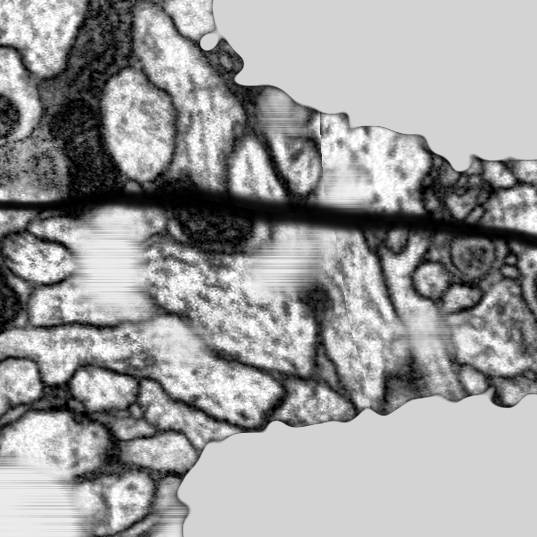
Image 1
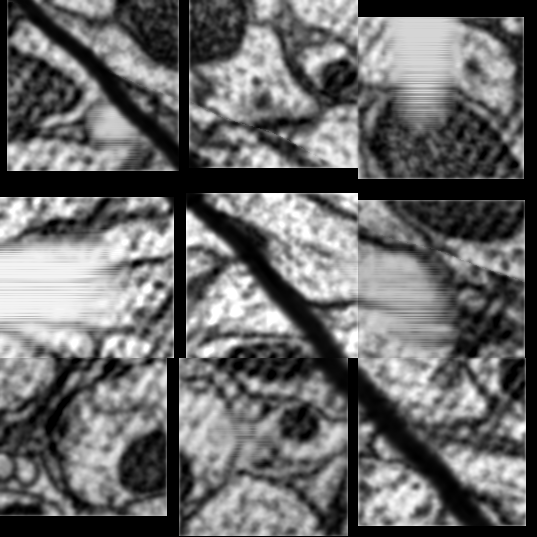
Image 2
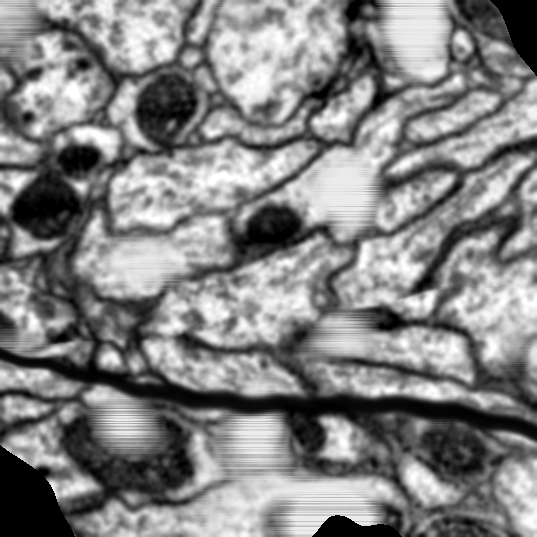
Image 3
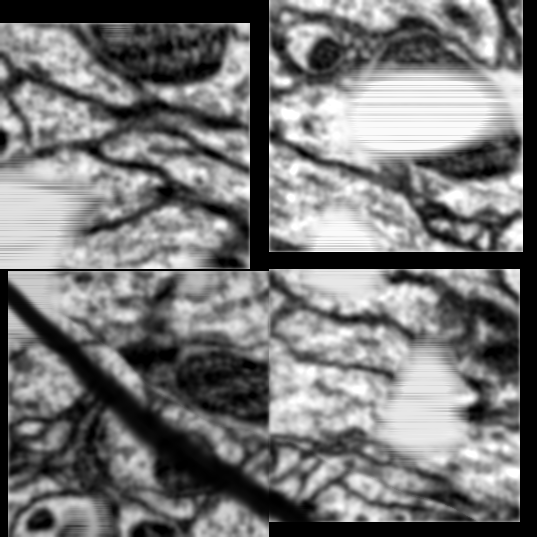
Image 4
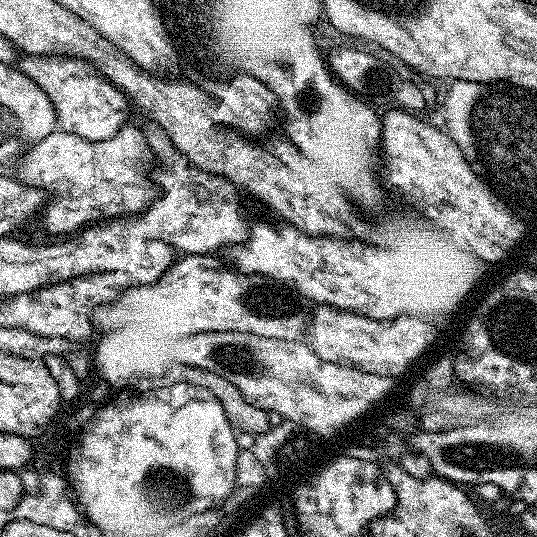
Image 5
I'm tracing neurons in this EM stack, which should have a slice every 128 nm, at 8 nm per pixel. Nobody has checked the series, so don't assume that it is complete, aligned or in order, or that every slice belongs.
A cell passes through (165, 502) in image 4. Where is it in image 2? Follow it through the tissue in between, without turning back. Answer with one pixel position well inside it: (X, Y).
(157, 511)

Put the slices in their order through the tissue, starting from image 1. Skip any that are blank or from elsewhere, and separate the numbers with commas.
1, 3, 5, 2, 4

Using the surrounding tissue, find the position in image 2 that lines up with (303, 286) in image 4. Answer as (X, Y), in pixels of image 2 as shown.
(348, 343)

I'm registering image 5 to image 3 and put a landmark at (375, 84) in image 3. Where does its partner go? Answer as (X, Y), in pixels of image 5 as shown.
(87, 372)

